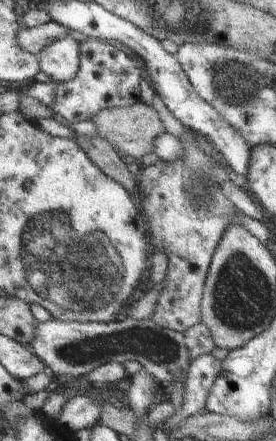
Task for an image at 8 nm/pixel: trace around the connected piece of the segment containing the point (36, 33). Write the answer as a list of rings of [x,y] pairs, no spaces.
[[[51,20],[41,27],[29,28],[25,25],[22,25],[21,31],[19,31],[19,45],[25,47],[25,51],[33,53],[36,56],[49,45],[53,45],[57,39],[65,39],[67,35],[77,34],[73,33],[69,28],[57,23],[56,21]]]

